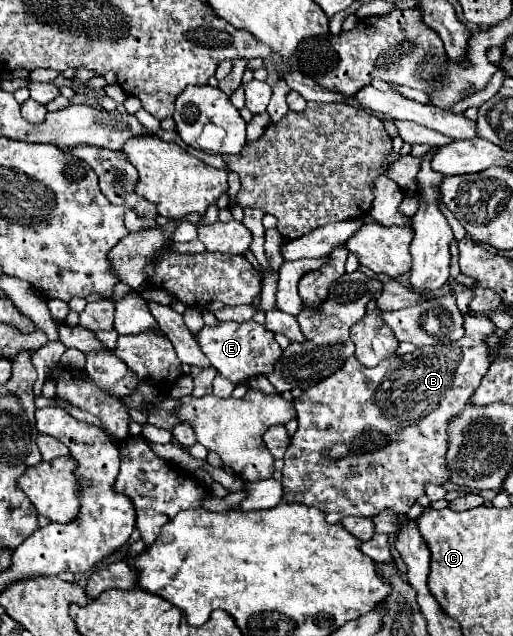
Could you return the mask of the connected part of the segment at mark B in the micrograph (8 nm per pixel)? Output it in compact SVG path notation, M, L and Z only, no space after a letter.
M466 314L466 322L464 322L466 334L464 338L460 338L458 342L446 344L446 346L426 346L426 348L416 348L412 354L404 354L404 356L392 356L384 362L380 362L374 368L366 368L362 366L354 356L350 356L346 360L346 364L334 372L330 378L324 378L322 382L306 388L302 392L302 396L298 396L294 400L294 408L298 414L298 430L292 436L292 444L284 454L284 468L282 468L282 490L284 490L284 500L286 502L300 502L306 506L314 506L318 510L324 512L326 522L330 524L338 524L342 518L346 516L368 516L372 518L374 514L382 512L382 510L394 510L396 514L406 514L410 510L410 506L424 496L424 486L426 484L438 484L444 486L446 484L446 476L450 476L444 470L444 456L446 456L446 422L454 416L460 414L466 406L466 402L470 400L470 396L474 394L474 390L478 388L480 380L484 378L490 362L488 362L488 346L486 346L486 336L490 336L496 326L486 318L486 316L470 316Z

